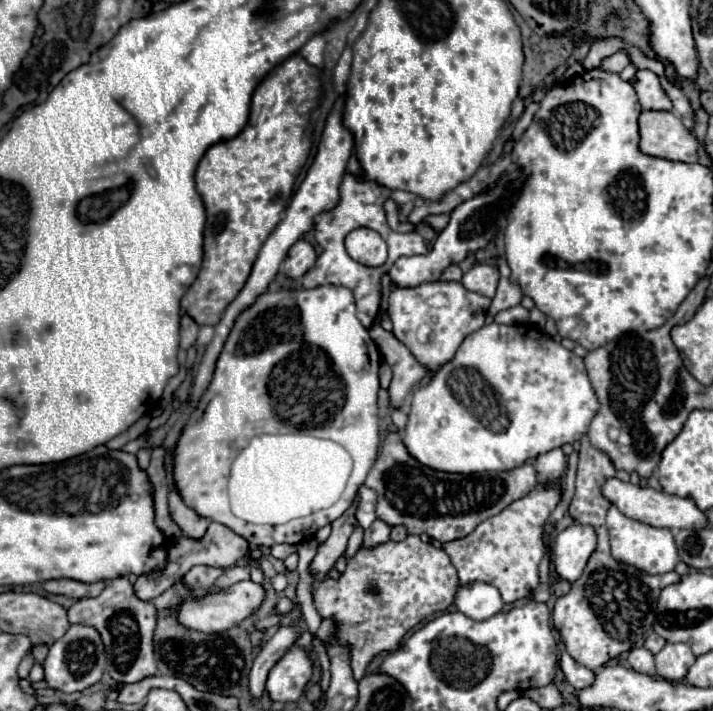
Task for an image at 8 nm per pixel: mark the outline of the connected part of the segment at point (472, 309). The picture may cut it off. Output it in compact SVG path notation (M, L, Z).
M391 282L387 314L393 322L393 334L403 342L427 372L435 374L443 364L453 360L463 338L485 324L485 312L491 300L465 290L461 282L425 282L413 288L401 288Z

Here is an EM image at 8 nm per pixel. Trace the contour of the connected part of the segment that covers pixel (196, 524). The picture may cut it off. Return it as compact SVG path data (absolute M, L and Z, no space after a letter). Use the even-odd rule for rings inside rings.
M175 486L169 490L169 512L179 528L191 538L201 538L209 526L209 518L203 518L193 508L189 508Z

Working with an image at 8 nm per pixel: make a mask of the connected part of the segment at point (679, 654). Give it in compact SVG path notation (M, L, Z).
M667 644L657 656L657 676L665 680L681 680L695 662L695 654L687 644Z

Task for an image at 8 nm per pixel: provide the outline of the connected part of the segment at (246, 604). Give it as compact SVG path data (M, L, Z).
M243 580L243 582L237 582L237 584L229 586L227 590L217 592L217 594L207 594L199 600L185 602L179 608L177 618L179 618L179 622L183 622L183 626L187 626L191 630L199 630L199 632L207 632L207 634L225 632L231 626L237 626L239 622L243 622L245 618L255 614L263 600L265 600L265 588L261 584L251 582L251 580Z

